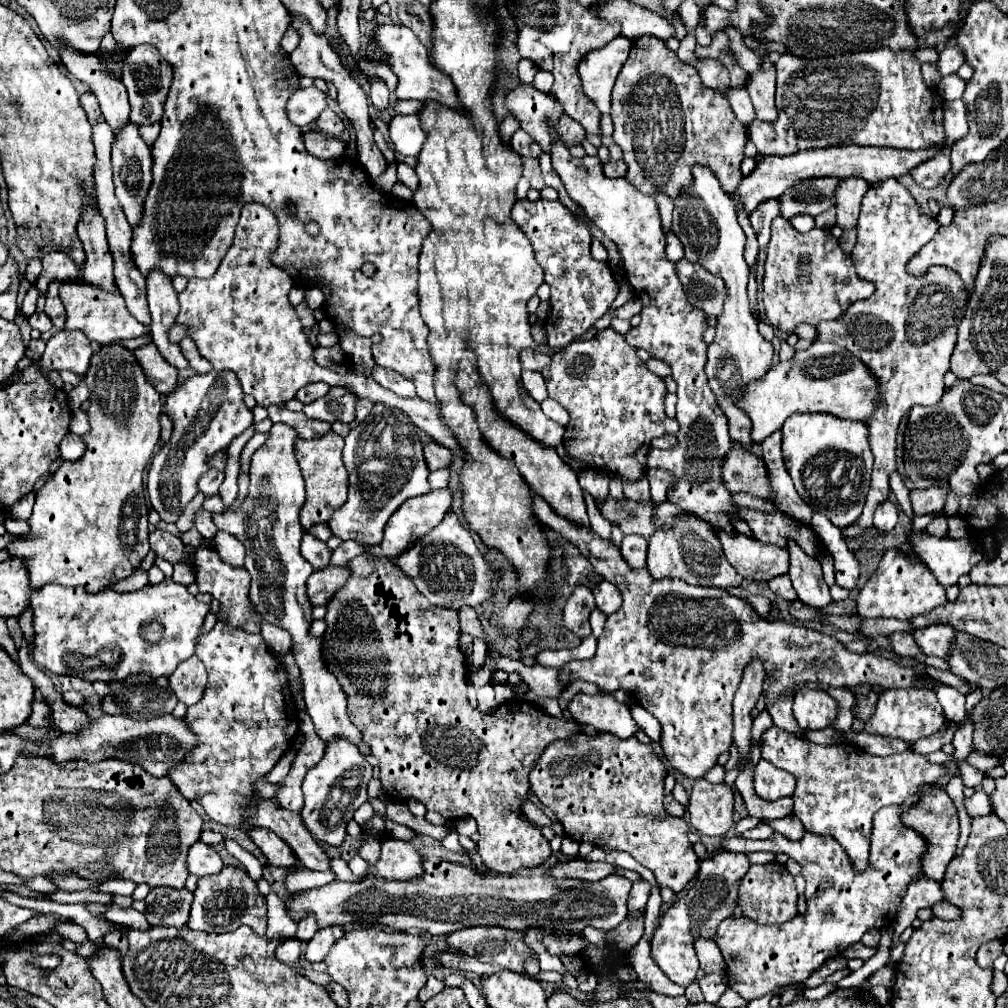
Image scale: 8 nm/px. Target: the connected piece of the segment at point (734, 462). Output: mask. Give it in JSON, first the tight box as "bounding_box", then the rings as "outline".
{"bounding_box":[723,448,769,500],"outline":[[[731,448],[727,460],[723,460],[723,484],[729,492],[749,492],[763,500],[769,500],[769,480],[763,460],[753,454]]]}

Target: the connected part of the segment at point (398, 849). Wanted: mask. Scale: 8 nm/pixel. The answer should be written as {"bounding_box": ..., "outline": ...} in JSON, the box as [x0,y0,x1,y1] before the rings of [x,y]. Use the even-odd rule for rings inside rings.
{"bounding_box":[367,836,423,880],"outline":[[[385,836],[381,846],[381,858],[369,868],[367,876],[377,876],[383,880],[413,880],[423,874],[421,856],[411,844]]]}

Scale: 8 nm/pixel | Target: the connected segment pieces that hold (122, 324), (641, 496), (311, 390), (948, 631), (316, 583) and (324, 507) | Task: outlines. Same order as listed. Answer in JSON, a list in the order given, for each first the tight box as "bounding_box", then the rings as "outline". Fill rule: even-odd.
[{"bounding_box":[61,284,149,344],"outline":[[[63,284],[61,300],[65,306],[65,330],[81,330],[91,342],[109,344],[125,338],[139,338],[149,332],[147,326],[137,322],[125,308],[123,296],[103,292],[101,288],[91,288],[87,284]]]},{"bounding_box":[623,474,649,500],"outline":[[[643,474],[639,480],[635,482],[629,482],[625,480],[623,482],[623,492],[633,498],[633,500],[649,500],[649,480],[647,480],[647,474]]]},{"bounding_box":[297,382,329,404],"outline":[[[315,382],[315,384],[309,384],[309,386],[303,386],[299,392],[297,392],[297,400],[303,402],[303,404],[309,404],[317,398],[323,398],[327,392],[329,392],[329,384],[323,384],[323,382]]]},{"bounding_box":[913,624,955,658],"outline":[[[935,624],[927,628],[919,628],[913,632],[915,642],[925,654],[933,654],[939,658],[945,658],[949,654],[949,642],[953,640],[955,630],[947,624]]]},{"bounding_box":[307,566,349,606],"outline":[[[331,566],[323,570],[315,570],[307,580],[307,598],[313,606],[325,606],[327,600],[339,590],[349,578],[349,570],[345,566]]]},{"bounding_box":[297,432,347,530],"outline":[[[335,432],[317,438],[317,440],[299,440],[297,444],[297,460],[301,466],[301,472],[305,476],[305,488],[307,488],[307,500],[301,510],[301,526],[303,530],[309,530],[315,524],[327,522],[331,514],[347,500],[347,470],[341,460],[343,450],[343,438]]]}]

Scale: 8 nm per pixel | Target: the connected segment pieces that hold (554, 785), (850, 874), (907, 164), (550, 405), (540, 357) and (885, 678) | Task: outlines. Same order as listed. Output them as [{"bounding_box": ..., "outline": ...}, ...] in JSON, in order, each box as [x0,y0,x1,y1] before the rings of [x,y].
[{"bounding_box":[531,734,699,892],"outline":[[[577,734],[571,740],[551,742],[541,760],[531,770],[531,790],[541,804],[553,810],[557,820],[563,824],[565,834],[575,842],[589,842],[601,848],[615,848],[629,852],[639,864],[649,868],[659,886],[669,886],[673,892],[681,892],[697,874],[699,858],[687,840],[689,823],[683,818],[669,816],[663,808],[663,780],[667,768],[657,756],[651,744],[641,744],[635,736],[621,740],[609,734]]]},{"bounding_box":[713,802,925,1000],"outline":[[[909,802],[903,806],[885,806],[875,814],[873,820],[873,832],[871,832],[871,856],[869,856],[869,866],[865,872],[857,874],[851,868],[851,858],[843,848],[839,848],[839,842],[833,836],[821,836],[807,832],[801,842],[791,842],[781,834],[773,834],[767,840],[745,840],[745,838],[725,838],[721,842],[721,850],[733,850],[733,852],[757,852],[757,850],[769,850],[775,854],[787,854],[789,858],[797,860],[803,868],[803,878],[807,882],[805,888],[805,898],[807,898],[807,910],[805,914],[795,916],[795,920],[789,920],[787,924],[781,926],[759,926],[745,916],[739,918],[725,918],[713,940],[723,952],[725,964],[727,964],[727,986],[735,992],[739,992],[745,1000],[755,1000],[765,996],[767,992],[773,992],[779,986],[787,986],[791,982],[803,982],[815,972],[821,964],[825,964],[829,958],[839,956],[845,952],[851,944],[861,940],[861,936],[869,930],[883,930],[887,924],[895,918],[899,910],[899,902],[905,896],[907,884],[915,876],[923,876],[921,868],[921,856],[925,852],[925,840],[911,828],[905,828],[899,824],[899,814],[909,808]]]},{"bounding_box":[731,144,941,214],"outline":[[[845,144],[845,146],[833,146],[833,148],[821,148],[821,150],[805,150],[805,152],[797,152],[791,156],[763,156],[757,162],[757,168],[741,180],[739,188],[731,196],[733,196],[737,210],[743,208],[747,214],[751,214],[761,202],[779,198],[787,188],[791,188],[791,184],[803,182],[807,178],[859,176],[859,178],[867,180],[869,184],[875,184],[879,180],[903,176],[917,164],[935,156],[937,150],[941,150],[941,148],[931,148],[927,152],[925,150],[911,152],[911,150],[895,150],[895,148],[855,148],[855,144]]]},{"bounding_box":[541,398,569,426],"outline":[[[547,398],[545,402],[541,402],[541,408],[543,408],[543,412],[545,412],[551,420],[559,422],[561,426],[565,426],[565,424],[569,422],[569,414],[567,414],[567,410],[565,410],[557,400]]]},{"bounding_box":[521,348,551,370],"outline":[[[525,348],[521,352],[521,364],[527,370],[543,370],[549,364],[549,360],[551,360],[549,354],[543,354],[543,352],[535,350],[535,348],[533,350],[531,348]]]},{"bounding_box":[531,490,939,780],"outline":[[[531,490],[531,496],[535,496],[535,514],[539,516],[541,524],[547,524],[555,532],[559,532],[565,540],[569,540],[573,546],[577,546],[581,554],[593,564],[595,572],[601,574],[607,582],[615,584],[623,596],[623,604],[619,612],[607,618],[605,632],[599,638],[597,654],[591,660],[573,660],[565,664],[563,680],[571,682],[575,678],[589,678],[605,692],[625,690],[627,694],[635,696],[637,702],[659,720],[661,730],[663,730],[661,748],[671,768],[679,770],[681,774],[693,780],[701,778],[709,768],[713,768],[717,762],[717,756],[731,748],[731,728],[733,728],[731,702],[743,678],[745,666],[755,658],[763,662],[763,670],[765,670],[765,680],[763,680],[765,710],[771,714],[775,726],[795,736],[801,734],[801,728],[795,722],[793,712],[791,712],[793,698],[785,698],[787,690],[797,692],[805,684],[811,690],[823,690],[823,692],[829,688],[855,690],[857,686],[863,686],[863,684],[869,684],[869,686],[879,684],[883,688],[915,688],[915,686],[927,688],[925,680],[939,684],[937,678],[929,678],[927,674],[921,674],[913,668],[897,664],[889,658],[875,656],[871,652],[867,654],[849,652],[839,640],[825,636],[821,632],[803,628],[799,624],[793,624],[781,616],[761,618],[751,608],[749,602],[729,594],[727,590],[691,586],[691,584],[683,584],[683,580],[651,580],[647,568],[635,570],[629,564],[625,564],[619,548],[613,546],[609,540],[601,538],[595,530],[575,528],[575,524],[571,524],[569,520],[555,516],[553,508],[541,496],[537,496],[535,490]]]}]

